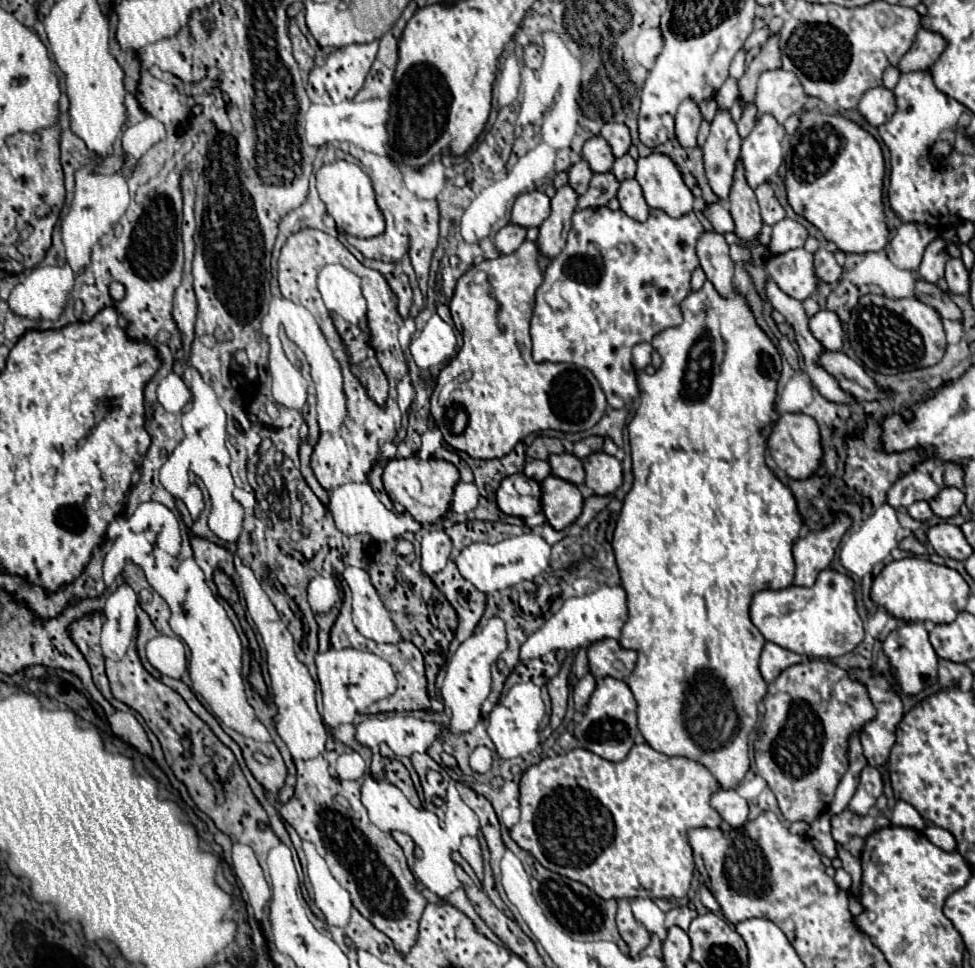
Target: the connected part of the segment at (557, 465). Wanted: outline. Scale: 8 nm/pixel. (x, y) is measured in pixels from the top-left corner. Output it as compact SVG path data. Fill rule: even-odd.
M554 454L548 458L548 464L552 468L552 474L574 484L574 486L580 486L584 482L584 468L582 468L582 462L572 456L572 454Z

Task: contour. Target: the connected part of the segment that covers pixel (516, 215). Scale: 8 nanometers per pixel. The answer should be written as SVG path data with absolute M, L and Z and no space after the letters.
M526 192L520 194L514 202L510 222L522 228L540 226L550 214L550 198L544 192Z

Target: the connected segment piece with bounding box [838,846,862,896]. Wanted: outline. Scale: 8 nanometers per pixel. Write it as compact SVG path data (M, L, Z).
M838 846L838 856L842 860L842 868L852 876L852 896L858 896L858 892L862 890L862 864L858 858L854 858L846 848Z

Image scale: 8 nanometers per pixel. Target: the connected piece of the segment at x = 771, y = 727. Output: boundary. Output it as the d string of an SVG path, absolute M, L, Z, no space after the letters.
M810 660L808 664L794 664L790 668L786 668L772 684L768 684L768 694L764 698L764 706L766 706L766 712L764 712L764 718L762 718L762 724L758 728L758 738L754 742L754 762L756 762L756 770L758 770L758 776L766 780L766 784L770 786L770 790L774 792L774 796L778 798L778 806L780 806L780 812L782 816L788 820L788 822L796 822L796 820L802 820L802 822L812 822L820 812L824 812L832 802L834 802L834 792L842 780L842 776L846 774L846 768L848 768L848 742L850 742L850 736L854 732L860 732L864 728L864 724L868 724L870 720L874 720L876 716L876 708L866 692L866 686L854 678L850 678L848 670L832 664L832 662L822 662L822 660Z

